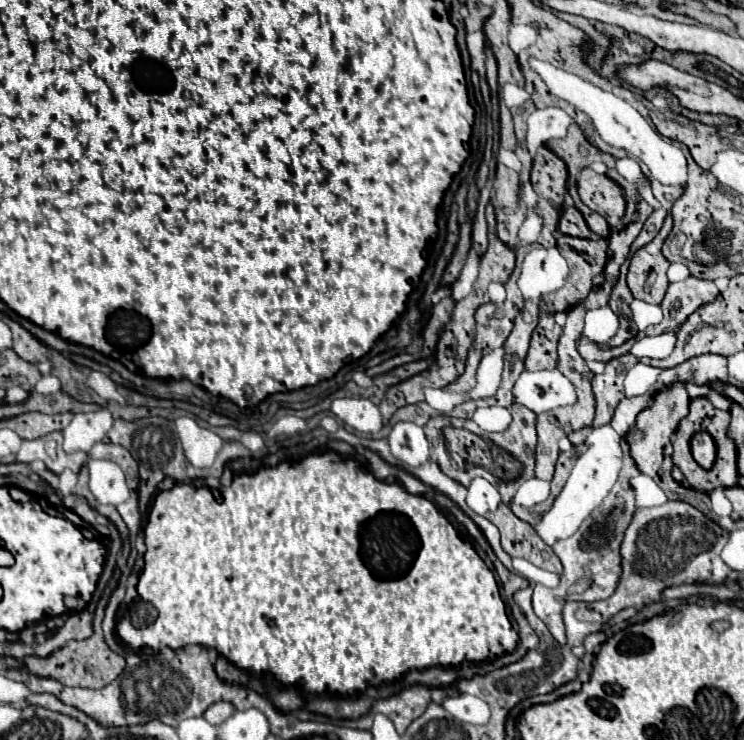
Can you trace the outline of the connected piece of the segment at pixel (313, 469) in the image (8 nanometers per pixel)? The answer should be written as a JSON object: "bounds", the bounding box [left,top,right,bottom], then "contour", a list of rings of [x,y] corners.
{"bounds":[115,453,517,695],"contour":[[[323,453],[323,455],[307,455],[305,459],[301,461],[283,461],[279,463],[277,467],[265,467],[265,469],[259,469],[257,473],[253,475],[247,475],[247,473],[241,473],[241,475],[235,475],[233,477],[233,483],[229,487],[221,487],[221,499],[223,501],[215,501],[211,491],[207,487],[193,487],[193,485],[175,485],[171,487],[169,491],[161,491],[155,501],[153,501],[153,507],[149,511],[149,517],[147,517],[147,525],[145,525],[145,545],[147,545],[147,551],[145,551],[145,567],[139,575],[139,583],[137,583],[137,593],[139,593],[139,599],[145,601],[145,603],[151,603],[155,609],[157,609],[157,619],[143,627],[143,629],[115,629],[119,641],[131,649],[155,649],[159,651],[161,647],[171,647],[171,649],[181,649],[181,647],[187,647],[187,645],[201,645],[201,647],[207,647],[207,649],[215,649],[219,655],[223,655],[231,665],[239,667],[241,671],[249,671],[249,673],[255,673],[255,675],[271,675],[275,681],[283,683],[283,685],[289,685],[289,687],[297,687],[305,693],[317,693],[317,695],[359,695],[363,691],[367,691],[369,687],[379,687],[381,683],[391,683],[395,679],[399,679],[403,673],[407,673],[409,669],[429,669],[429,667],[459,667],[461,663],[481,663],[483,659],[493,659],[493,657],[499,657],[503,653],[511,653],[517,645],[517,633],[505,613],[505,603],[501,601],[501,595],[499,595],[499,587],[497,587],[497,581],[493,577],[493,573],[487,569],[487,565],[483,563],[483,559],[477,555],[477,551],[473,549],[473,545],[459,537],[457,529],[439,513],[439,509],[425,497],[419,497],[419,495],[411,495],[407,493],[399,483],[385,483],[385,481],[379,481],[375,479],[361,463],[357,463],[355,459],[345,459],[337,453]]]}

